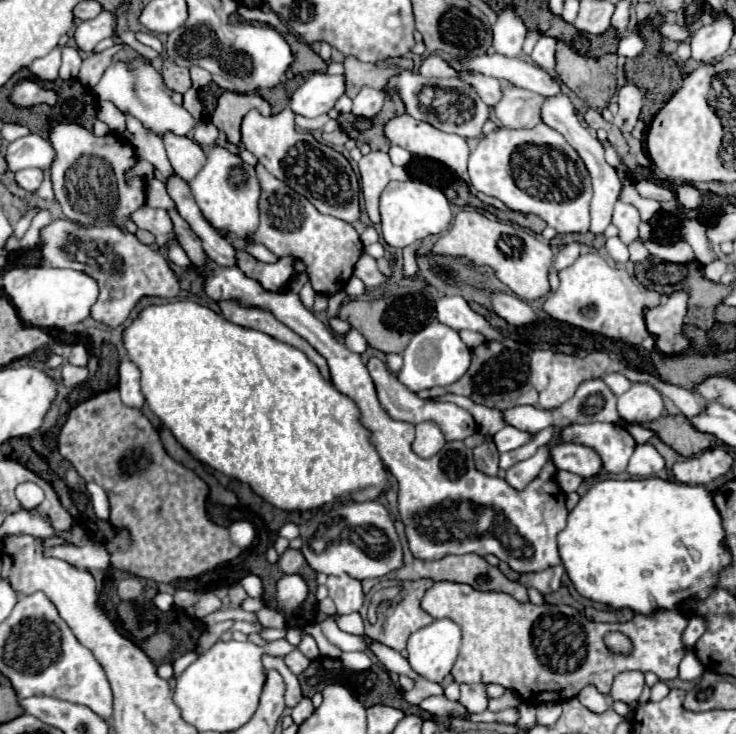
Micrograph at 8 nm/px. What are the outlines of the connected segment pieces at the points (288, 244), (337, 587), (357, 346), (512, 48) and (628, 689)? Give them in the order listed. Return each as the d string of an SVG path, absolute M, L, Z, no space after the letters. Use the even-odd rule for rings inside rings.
M257 163L257 173L261 181L261 223L253 235L253 241L265 245L277 257L293 255L295 259L303 261L307 265L309 281L317 293L333 295L341 291L363 251L357 231L337 217L321 215L303 195L295 193L281 179L273 177L261 163Z
M341 575L341 577L327 577L327 589L329 597L337 605L337 613L353 613L359 611L363 605L363 591L361 591L361 581Z
M351 329L351 331L347 333L345 343L347 343L349 349L355 349L355 351L361 351L361 349L365 347L365 339L363 339L363 335L361 335L357 329Z
M503 9L497 17L495 27L492 27L492 47L501 55L519 57L525 35L527 27L523 21L511 9Z
M625 671L615 677L615 683L611 687L611 697L615 701L623 701L627 705L637 703L641 691L643 691L645 679L641 671Z

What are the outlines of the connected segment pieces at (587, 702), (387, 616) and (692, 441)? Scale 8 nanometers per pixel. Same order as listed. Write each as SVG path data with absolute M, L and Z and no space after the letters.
M593 685L585 687L585 689L577 695L577 699L579 699L587 709L591 709L593 713L605 713L605 711L611 709L611 705L607 703L605 695L601 695Z
M419 579L419 581L405 583L403 585L403 599L397 605L383 609L381 617L375 625L371 625L365 619L365 633L373 641L379 641L379 643L399 651L401 655L407 655L405 643L407 643L409 635L433 621L433 617L429 613L425 613L419 605L423 593L431 585L433 585L431 579Z
M665 415L653 421L653 425L649 427L657 433L657 437L663 443L667 443L683 457L693 457L711 447L711 437L707 433L695 431L683 415L675 415L675 417Z

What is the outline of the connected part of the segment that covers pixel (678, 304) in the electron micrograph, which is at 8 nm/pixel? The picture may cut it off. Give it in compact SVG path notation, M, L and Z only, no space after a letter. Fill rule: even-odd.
M685 293L667 297L665 305L645 313L647 329L655 337L655 347L665 355L679 355L689 349L689 337L683 333L683 317L687 311Z

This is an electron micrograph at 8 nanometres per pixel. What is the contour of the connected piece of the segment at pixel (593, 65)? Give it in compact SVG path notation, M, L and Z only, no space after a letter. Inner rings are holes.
M559 41L555 61L557 61L555 71L557 71L557 77L561 79L561 83L567 85L571 91L575 91L581 99L587 99L589 107L593 107L595 111L603 111L609 105L613 93L617 91L617 55L589 59L589 57L575 53L563 41Z

